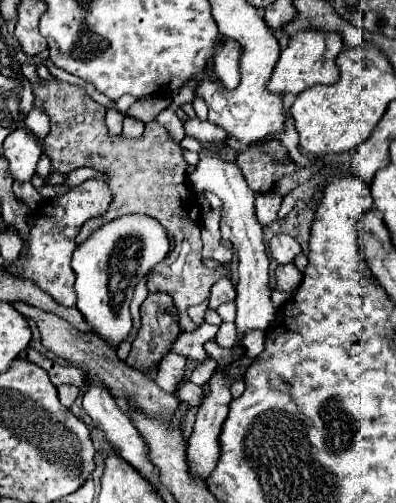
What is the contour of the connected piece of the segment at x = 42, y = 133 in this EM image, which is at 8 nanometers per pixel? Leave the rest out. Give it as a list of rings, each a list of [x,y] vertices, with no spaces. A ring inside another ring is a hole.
[[[37,107],[27,115],[25,125],[36,134],[39,140],[43,140],[50,129],[49,117]]]

